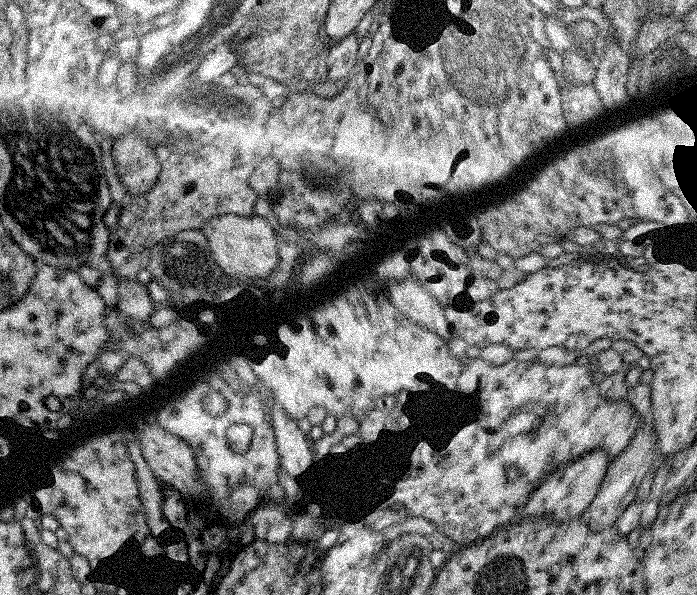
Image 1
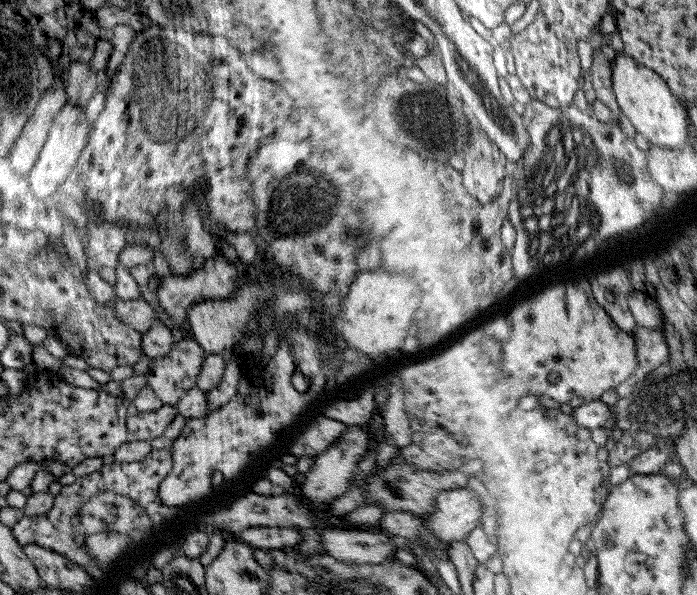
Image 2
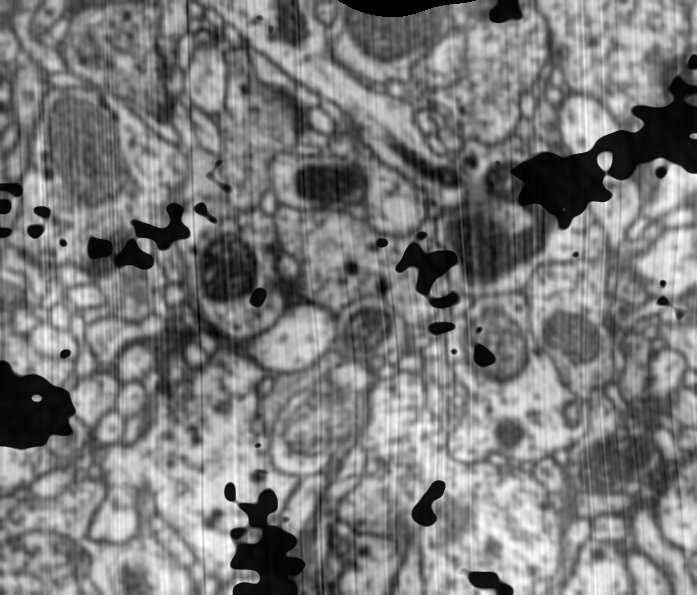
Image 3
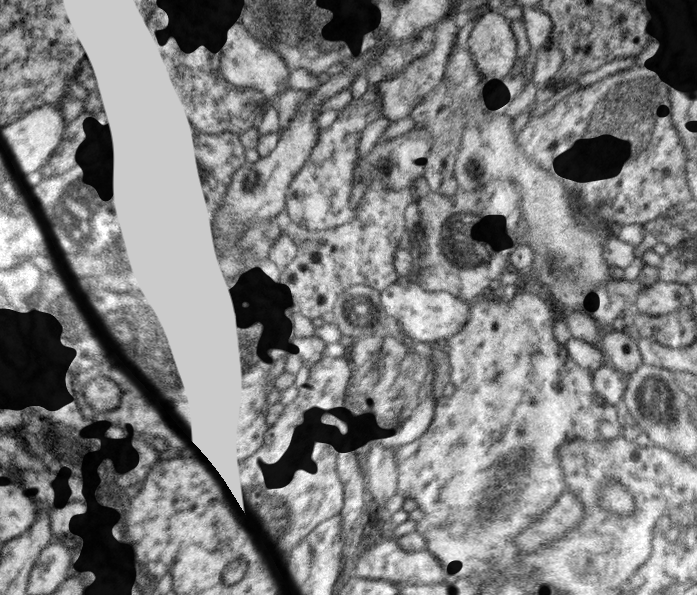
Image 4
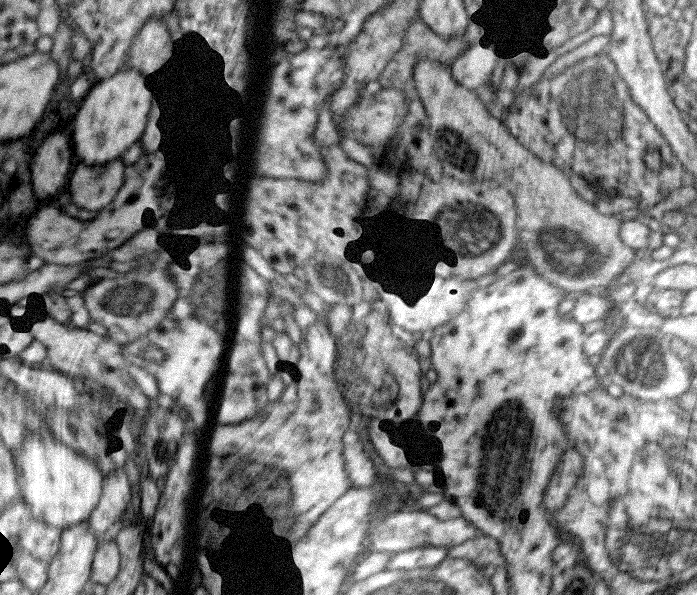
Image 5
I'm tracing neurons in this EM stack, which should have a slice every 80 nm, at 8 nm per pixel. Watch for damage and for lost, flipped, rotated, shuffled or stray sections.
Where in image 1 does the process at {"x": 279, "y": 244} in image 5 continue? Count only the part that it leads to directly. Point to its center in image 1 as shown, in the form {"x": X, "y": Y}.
{"x": 194, "y": 187}

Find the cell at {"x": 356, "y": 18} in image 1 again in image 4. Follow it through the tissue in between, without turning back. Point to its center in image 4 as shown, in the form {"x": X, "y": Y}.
{"x": 491, "y": 42}

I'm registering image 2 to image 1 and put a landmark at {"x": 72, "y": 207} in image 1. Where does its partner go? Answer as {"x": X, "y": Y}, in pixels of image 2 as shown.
{"x": 537, "y": 224}

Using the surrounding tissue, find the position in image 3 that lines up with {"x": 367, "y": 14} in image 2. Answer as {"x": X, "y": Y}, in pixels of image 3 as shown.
{"x": 268, "y": 99}

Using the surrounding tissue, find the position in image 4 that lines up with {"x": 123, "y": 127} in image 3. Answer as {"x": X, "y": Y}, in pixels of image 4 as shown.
{"x": 585, "y": 100}

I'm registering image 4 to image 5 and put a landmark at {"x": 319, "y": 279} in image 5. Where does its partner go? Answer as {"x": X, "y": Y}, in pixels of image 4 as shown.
{"x": 347, "y": 316}

